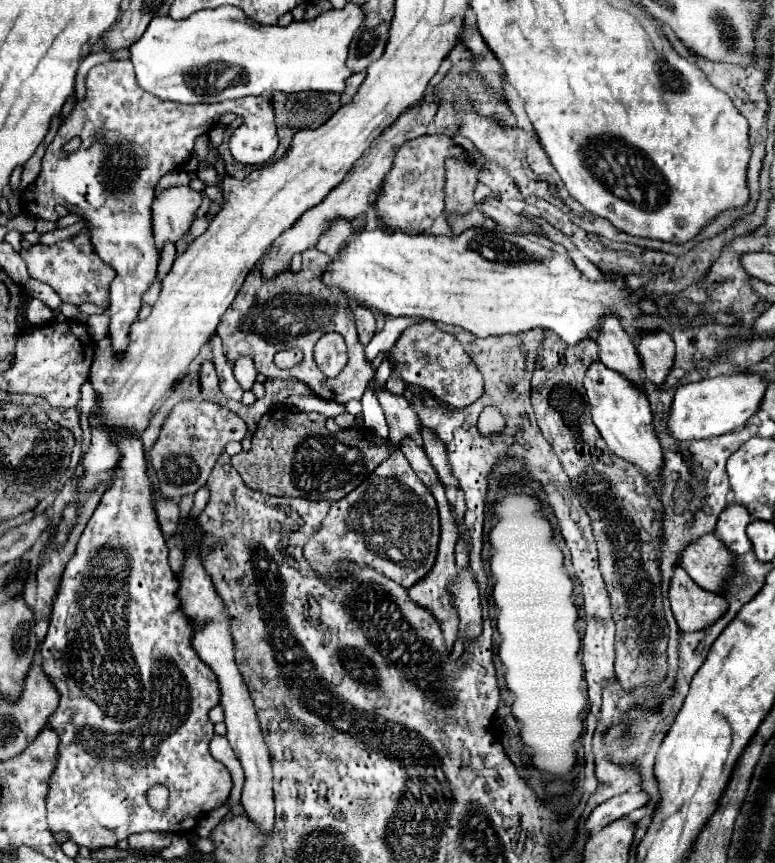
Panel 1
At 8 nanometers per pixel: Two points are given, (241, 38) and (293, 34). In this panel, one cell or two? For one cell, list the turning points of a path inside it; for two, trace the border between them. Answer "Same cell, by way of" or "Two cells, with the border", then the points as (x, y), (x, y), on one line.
Same cell, by way of (267, 42)

